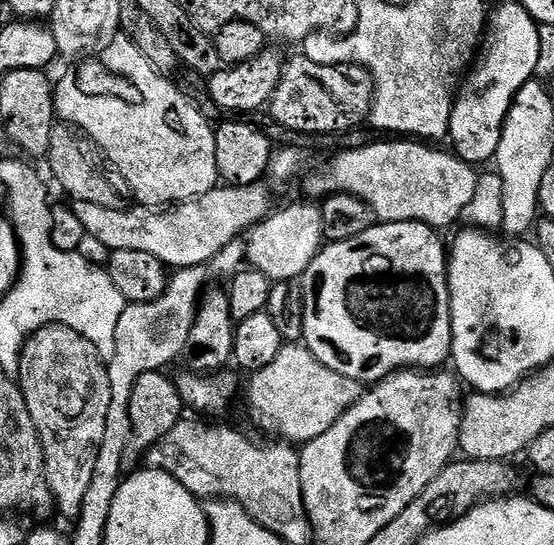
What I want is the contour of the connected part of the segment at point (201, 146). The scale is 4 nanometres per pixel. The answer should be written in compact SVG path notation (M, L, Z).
M118 37L109 44L107 48L109 54L109 63L113 66L113 71L105 63L100 63L97 57L89 57L84 60L85 63L78 69L74 75L65 75L55 83L55 94L53 96L53 103L57 106L57 117L62 124L72 125L78 132L90 135L99 146L105 150L105 155L111 162L117 166L119 174L125 178L127 186L133 190L133 195L138 204L147 207L160 207L167 203L186 203L188 199L199 197L203 193L207 193L212 187L218 186L219 176L217 174L217 162L215 161L215 137L213 132L215 130L214 124L209 124L205 120L205 115L176 87L172 82L172 78L160 75L151 65L151 61L147 61L147 57L143 57L143 53L139 53L139 49L131 40L124 37Z

